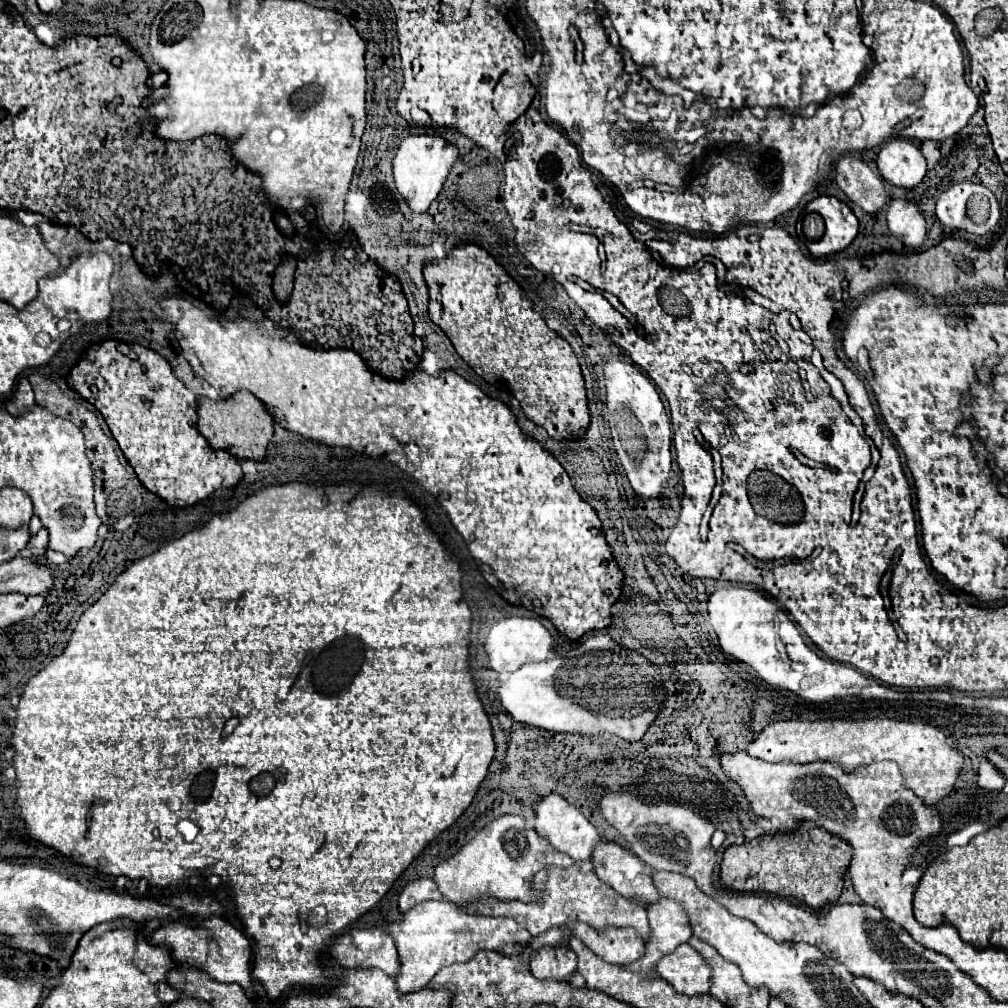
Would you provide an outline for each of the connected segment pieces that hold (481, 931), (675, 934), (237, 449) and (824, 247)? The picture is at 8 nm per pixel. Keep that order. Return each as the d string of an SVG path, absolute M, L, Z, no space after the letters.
M421 901L407 913L403 913L385 931L393 937L399 951L401 967L395 975L395 983L403 993L427 987L431 977L441 967L471 961L481 949L499 951L503 955L519 955L531 941L529 931L525 927L519 927L513 919L461 913L453 903L445 905L445 901Z
M661 897L659 903L655 903L655 907L647 907L649 913L649 927L651 927L651 935L647 939L647 951L645 957L641 957L639 961L625 965L635 973L647 975L647 973L655 973L655 963L671 953L677 945L689 941L689 937L693 935L691 925L687 923L687 913L683 911L683 905L679 901Z
M237 391L227 399L211 401L207 397L197 399L197 429L213 449L227 449L237 459L261 461L265 457L267 443L273 435L273 419L265 405L249 391Z
M817 197L807 207L807 213L819 213L825 219L825 235L819 241L807 243L813 257L825 257L843 251L857 237L857 217L837 197Z

